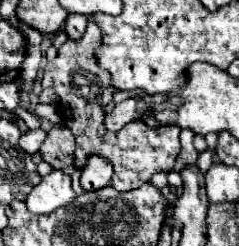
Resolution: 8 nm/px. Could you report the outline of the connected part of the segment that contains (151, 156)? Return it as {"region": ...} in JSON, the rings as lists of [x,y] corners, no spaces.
{"region":[[[89,18],[87,32],[79,40],[67,40],[55,60],[51,60],[45,66],[41,86],[43,88],[53,88],[59,96],[59,106],[61,106],[61,116],[65,126],[73,132],[75,142],[77,142],[77,152],[75,152],[75,166],[83,168],[87,158],[93,154],[99,154],[107,158],[113,168],[113,188],[119,192],[135,190],[143,186],[145,182],[151,180],[153,174],[157,172],[171,172],[175,166],[175,158],[181,150],[179,146],[179,126],[167,124],[167,126],[147,126],[143,120],[133,120],[129,122],[123,130],[111,132],[105,128],[105,112],[103,112],[103,102],[113,100],[115,88],[111,86],[111,74],[95,62],[95,50],[99,48],[99,42],[103,42],[103,34],[99,30],[99,24]]]}

